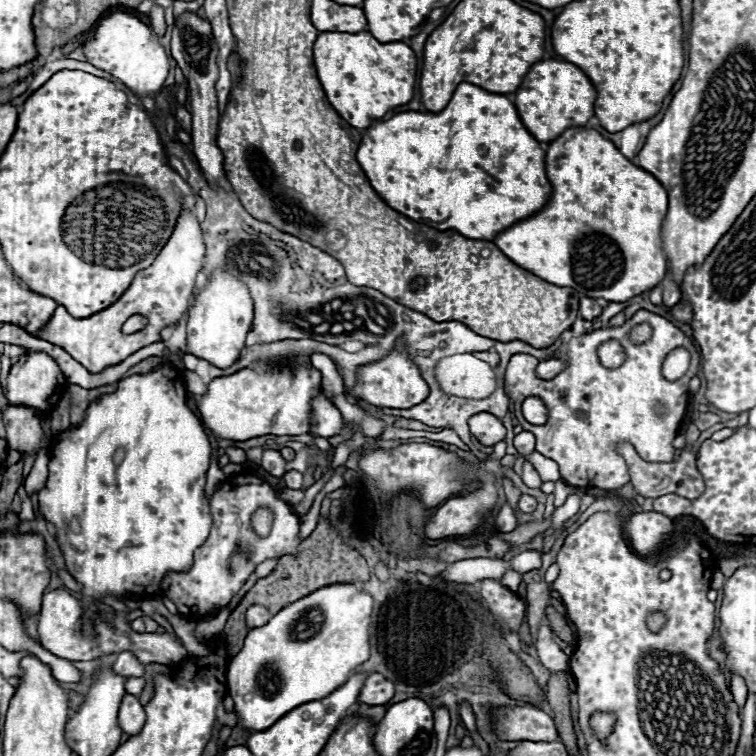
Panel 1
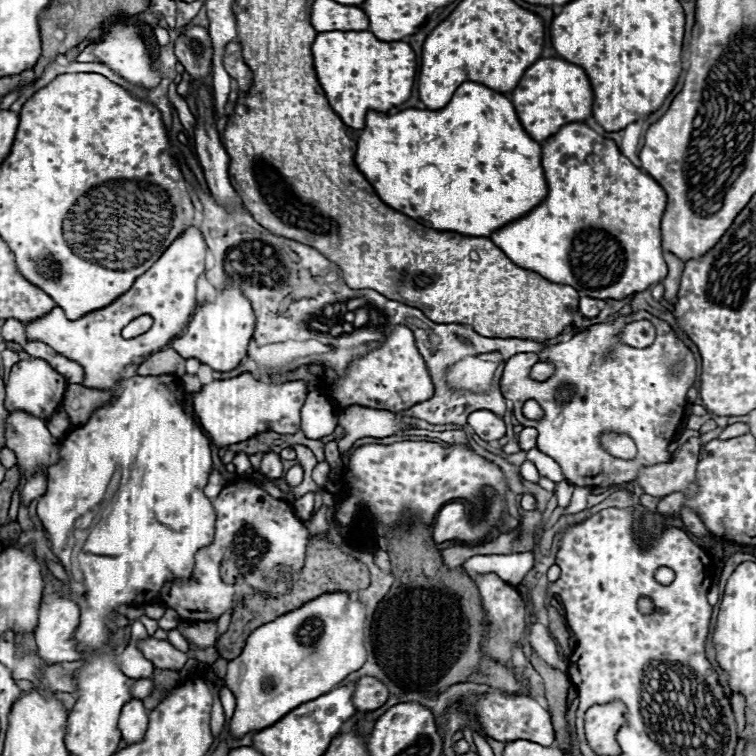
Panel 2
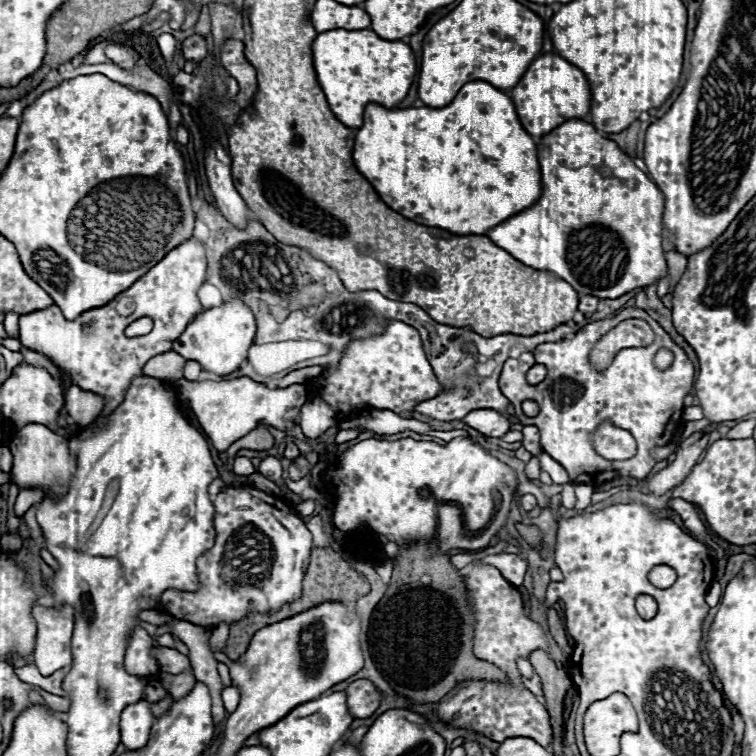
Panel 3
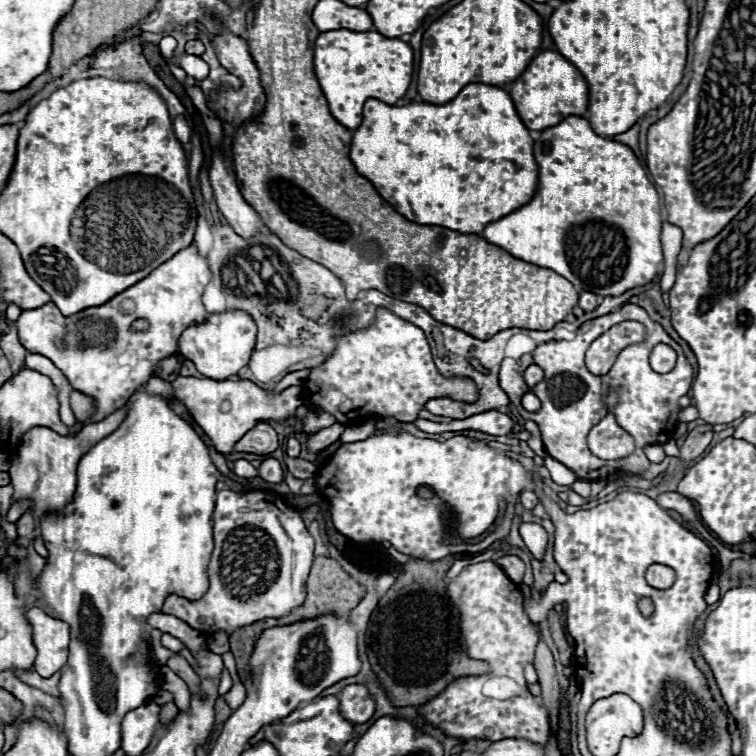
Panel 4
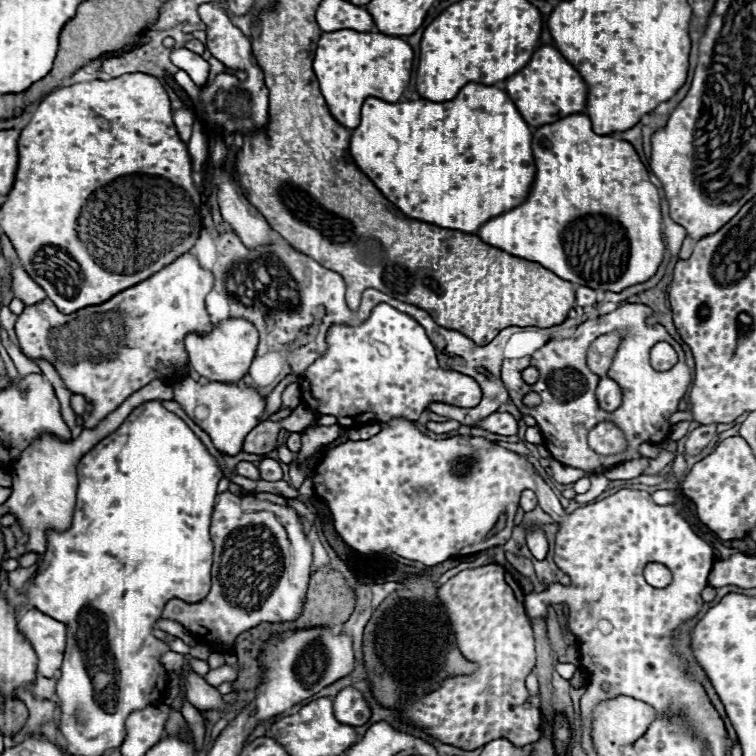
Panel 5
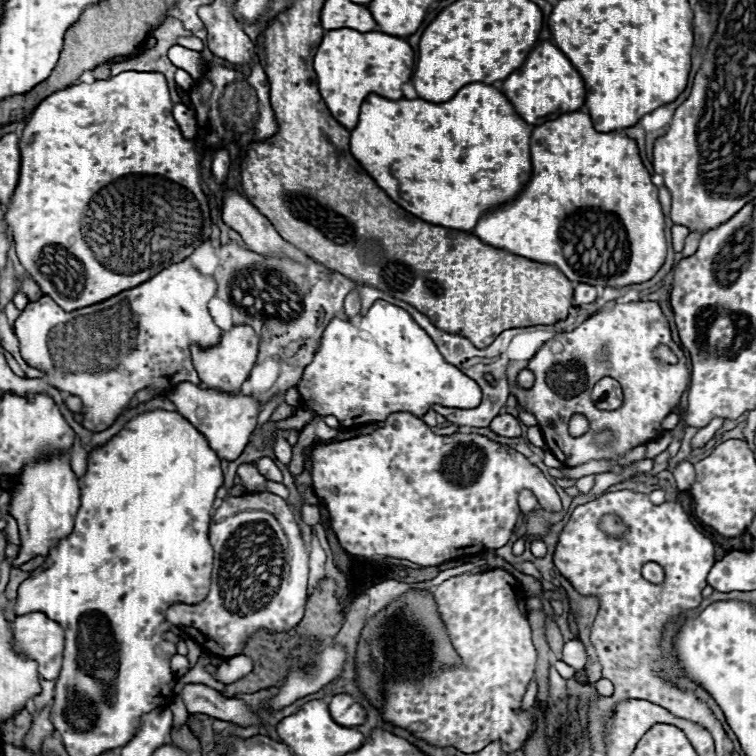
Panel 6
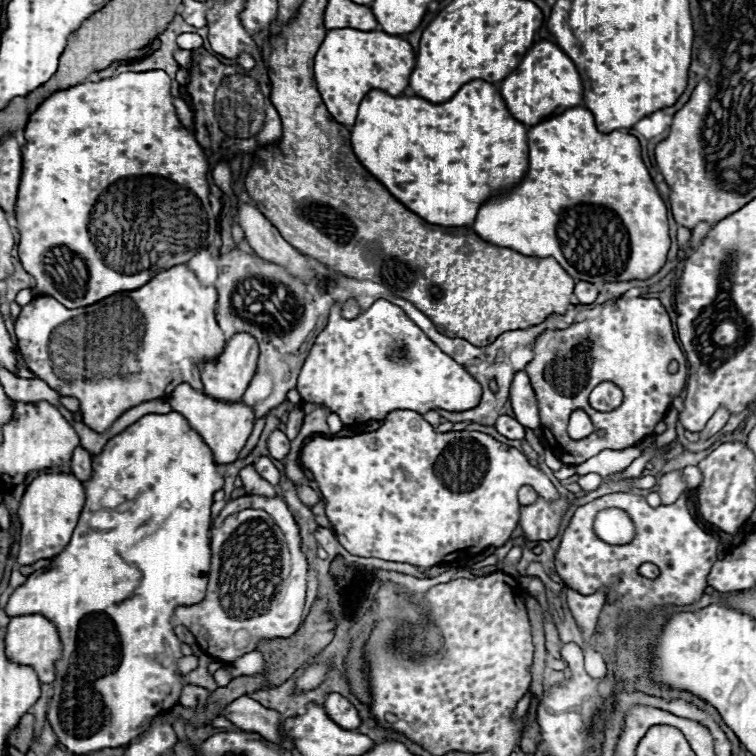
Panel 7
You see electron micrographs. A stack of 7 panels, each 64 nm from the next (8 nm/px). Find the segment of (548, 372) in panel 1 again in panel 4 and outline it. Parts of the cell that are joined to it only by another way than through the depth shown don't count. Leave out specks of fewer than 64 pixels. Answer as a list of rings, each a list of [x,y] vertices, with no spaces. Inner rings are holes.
[[[536,364],[528,366],[528,368],[526,368],[526,372],[524,372],[524,380],[526,380],[526,384],[528,384],[528,386],[538,384],[542,378],[544,378],[544,372],[542,372],[542,368],[540,368],[540,366],[536,366]]]

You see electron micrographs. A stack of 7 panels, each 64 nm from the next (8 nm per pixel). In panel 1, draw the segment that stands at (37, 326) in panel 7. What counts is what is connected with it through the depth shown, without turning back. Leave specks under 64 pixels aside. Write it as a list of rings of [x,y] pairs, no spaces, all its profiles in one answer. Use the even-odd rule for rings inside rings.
[[[182,214],[174,234],[168,244],[162,248],[154,264],[142,272],[138,272],[130,284],[130,288],[106,310],[100,310],[88,318],[72,318],[64,306],[58,306],[52,318],[36,332],[38,338],[62,348],[74,360],[78,360],[90,374],[100,374],[108,366],[116,366],[140,348],[146,348],[154,342],[162,342],[160,332],[172,324],[176,324],[184,315],[190,315],[190,308],[200,294],[196,290],[198,272],[204,272],[206,246],[200,224],[194,214]],[[142,314],[148,318],[148,326],[136,334],[124,336],[122,324],[134,316]]]

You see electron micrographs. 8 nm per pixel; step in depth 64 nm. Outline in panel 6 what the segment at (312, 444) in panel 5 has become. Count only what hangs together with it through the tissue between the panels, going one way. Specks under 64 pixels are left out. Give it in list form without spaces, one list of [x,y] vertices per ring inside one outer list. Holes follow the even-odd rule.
[[[314,414],[312,420],[302,428],[296,446],[292,446],[292,460],[288,464],[288,470],[292,476],[298,476],[304,470],[304,460],[306,460],[306,452],[310,450],[312,444],[316,442],[326,442],[332,440],[336,436],[338,430],[332,430],[324,424],[320,414]]]

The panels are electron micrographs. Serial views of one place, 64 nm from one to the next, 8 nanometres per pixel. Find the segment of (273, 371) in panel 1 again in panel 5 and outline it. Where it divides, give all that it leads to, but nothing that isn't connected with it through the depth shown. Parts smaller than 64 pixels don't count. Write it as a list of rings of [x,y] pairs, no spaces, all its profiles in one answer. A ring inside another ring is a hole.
[[[182,378],[174,386],[174,400],[182,406],[182,410],[194,420],[200,430],[204,430],[216,450],[224,456],[236,456],[242,452],[244,438],[250,430],[258,426],[258,420],[264,412],[264,398],[256,394],[252,388],[240,388],[238,384],[220,384],[220,382],[196,382],[192,378]],[[290,384],[282,394],[282,408],[296,408],[300,404],[300,388],[298,384]]]

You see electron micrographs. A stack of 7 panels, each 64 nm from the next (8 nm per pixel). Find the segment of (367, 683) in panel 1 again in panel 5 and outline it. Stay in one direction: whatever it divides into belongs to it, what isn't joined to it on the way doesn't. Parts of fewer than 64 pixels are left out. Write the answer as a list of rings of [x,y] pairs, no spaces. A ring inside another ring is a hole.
[[[344,688],[334,698],[334,714],[342,724],[362,726],[370,718],[370,706],[354,688]]]

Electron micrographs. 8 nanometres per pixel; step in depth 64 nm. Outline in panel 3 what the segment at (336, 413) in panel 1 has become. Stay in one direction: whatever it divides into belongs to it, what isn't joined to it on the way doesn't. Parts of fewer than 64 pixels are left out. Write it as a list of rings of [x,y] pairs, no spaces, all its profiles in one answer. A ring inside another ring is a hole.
[[[310,398],[304,406],[302,406],[302,432],[306,438],[316,438],[318,434],[324,434],[330,426],[336,426],[336,412],[330,410],[330,406],[326,406],[324,402],[318,402],[318,398]]]

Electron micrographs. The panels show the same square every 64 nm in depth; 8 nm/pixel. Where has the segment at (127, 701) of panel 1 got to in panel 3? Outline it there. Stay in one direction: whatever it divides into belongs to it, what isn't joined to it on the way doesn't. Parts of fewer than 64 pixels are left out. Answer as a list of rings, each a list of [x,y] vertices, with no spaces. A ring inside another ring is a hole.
[[[142,700],[134,706],[128,706],[122,712],[122,720],[120,720],[122,744],[126,746],[126,750],[144,748],[148,742],[152,724],[154,724],[154,714],[150,710],[150,702]]]

